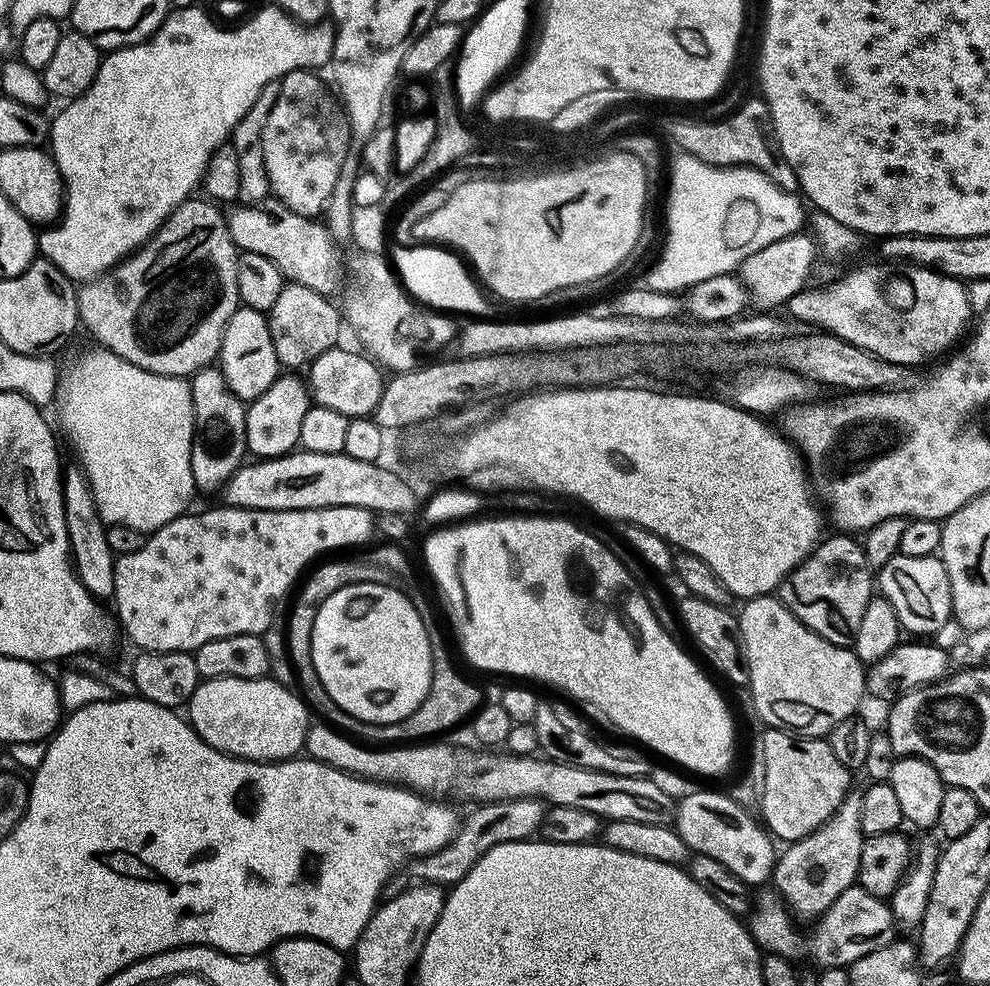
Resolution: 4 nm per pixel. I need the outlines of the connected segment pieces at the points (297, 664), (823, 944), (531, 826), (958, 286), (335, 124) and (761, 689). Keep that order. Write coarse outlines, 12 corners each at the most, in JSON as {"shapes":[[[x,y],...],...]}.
{"shapes":[[[369,561],[317,563],[295,593],[286,623],[288,659],[309,709],[330,698],[314,670],[316,609],[351,584],[367,584]],[[853,886],[815,921],[808,956],[847,969],[892,943],[887,899]],[[545,801],[481,803],[442,850],[411,861],[417,881],[457,884],[494,846],[533,839]],[[920,265],[858,268],[786,310],[895,364],[951,349],[967,287]],[[315,71],[279,81],[262,130],[271,195],[328,207],[352,121]],[[775,595],[738,612],[768,728],[824,738],[866,668]]]}

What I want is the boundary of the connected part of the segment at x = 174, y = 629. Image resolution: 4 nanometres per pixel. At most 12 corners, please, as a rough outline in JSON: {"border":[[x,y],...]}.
{"border":[[358,506],[219,507],[116,556],[111,599],[146,652],[260,636]]}

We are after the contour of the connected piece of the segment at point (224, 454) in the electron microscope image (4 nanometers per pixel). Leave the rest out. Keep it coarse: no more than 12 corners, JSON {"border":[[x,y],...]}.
{"border":[[217,367],[193,373],[197,493],[245,463],[246,406]]}

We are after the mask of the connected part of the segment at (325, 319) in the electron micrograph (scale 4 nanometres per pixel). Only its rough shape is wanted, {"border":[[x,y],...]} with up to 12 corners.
{"border":[[285,283],[266,312],[274,354],[303,369],[336,347],[342,312]]}

